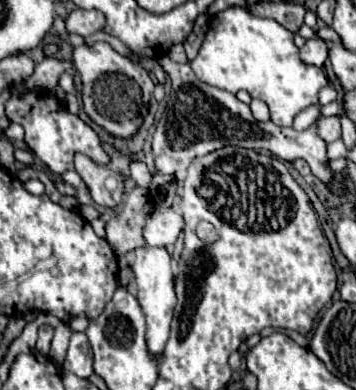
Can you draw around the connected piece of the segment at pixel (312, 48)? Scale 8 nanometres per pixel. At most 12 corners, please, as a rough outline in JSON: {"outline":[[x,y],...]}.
{"outline":[[321,38],[305,44],[299,56],[305,64],[323,66],[327,44]]}

